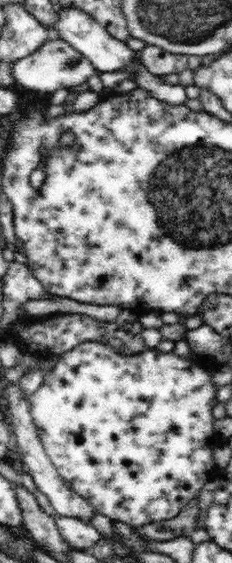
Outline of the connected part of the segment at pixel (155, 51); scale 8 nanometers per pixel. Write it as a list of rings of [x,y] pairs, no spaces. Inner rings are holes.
[[[145,42],[139,53],[142,64],[152,74],[178,75],[187,67],[188,54],[173,54],[150,42]]]

